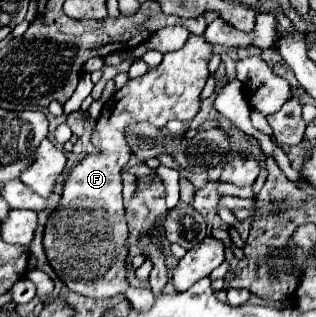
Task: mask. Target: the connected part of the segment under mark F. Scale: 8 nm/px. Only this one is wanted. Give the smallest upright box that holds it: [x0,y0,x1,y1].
[43,35,211,299]

